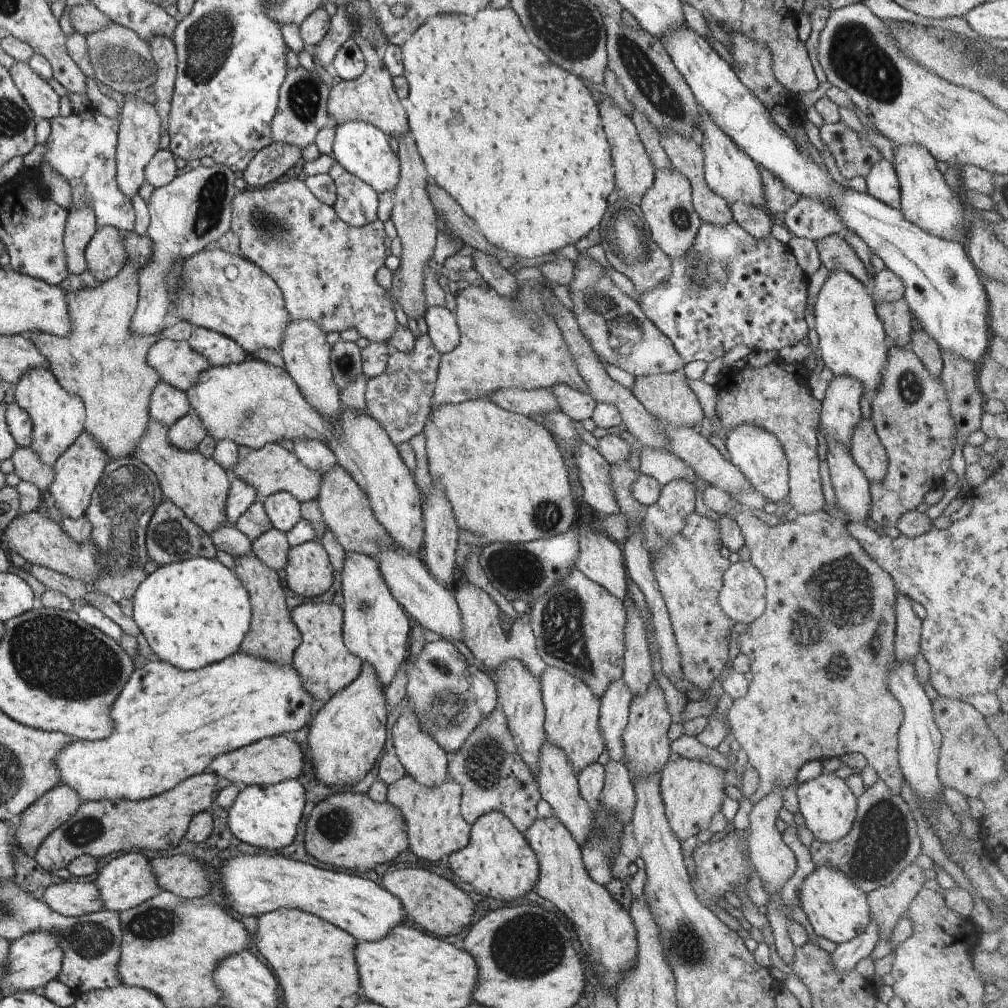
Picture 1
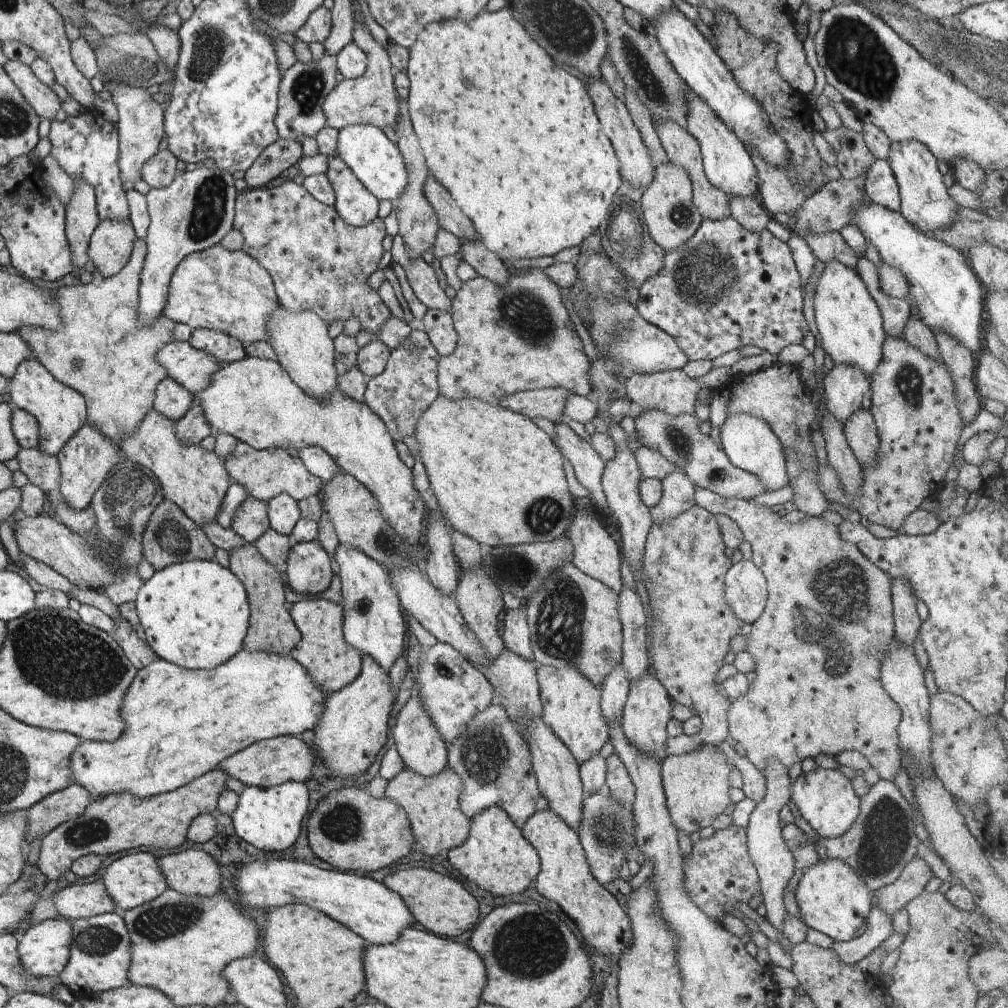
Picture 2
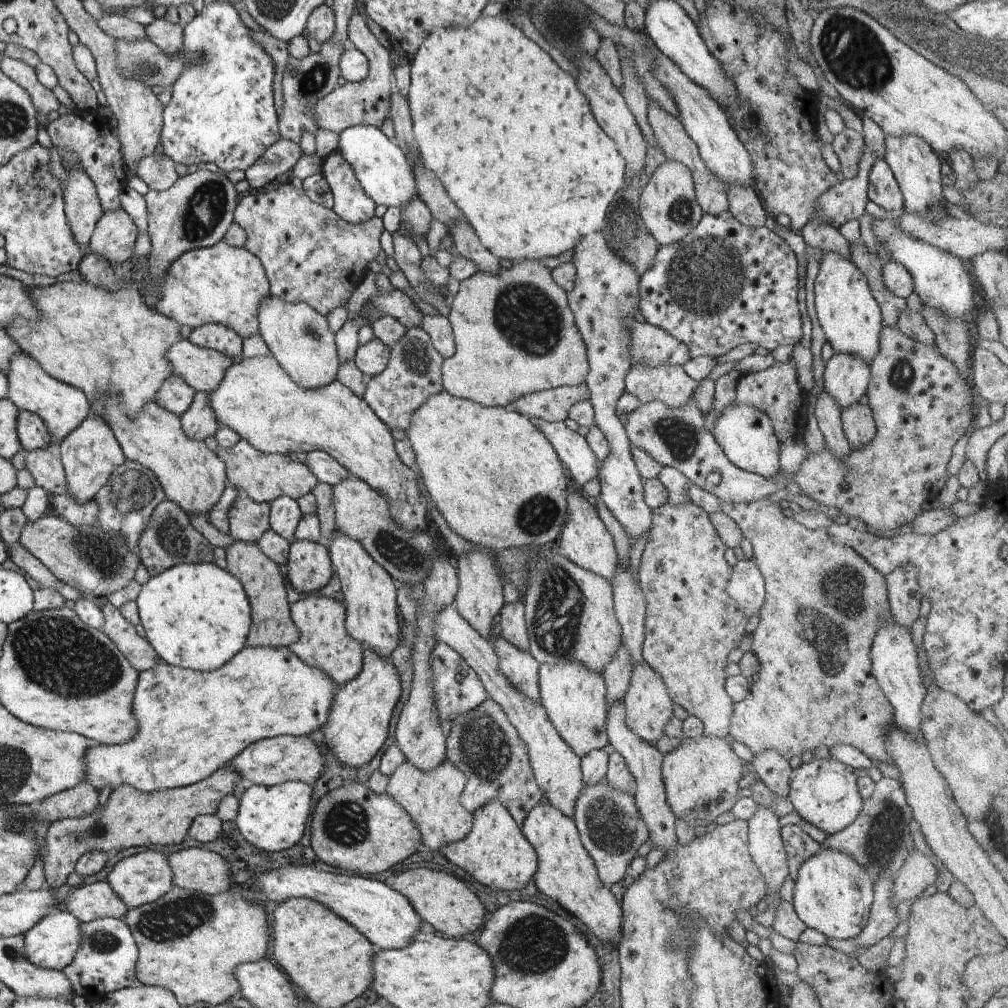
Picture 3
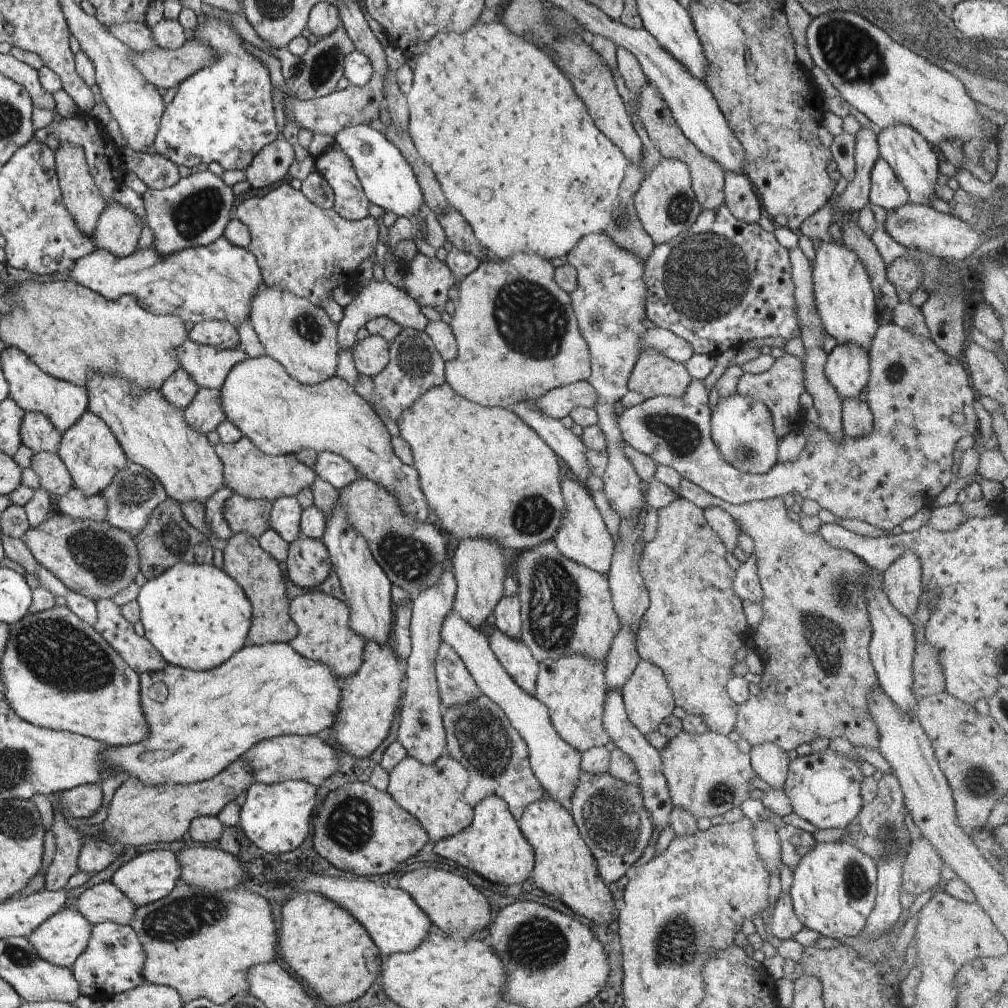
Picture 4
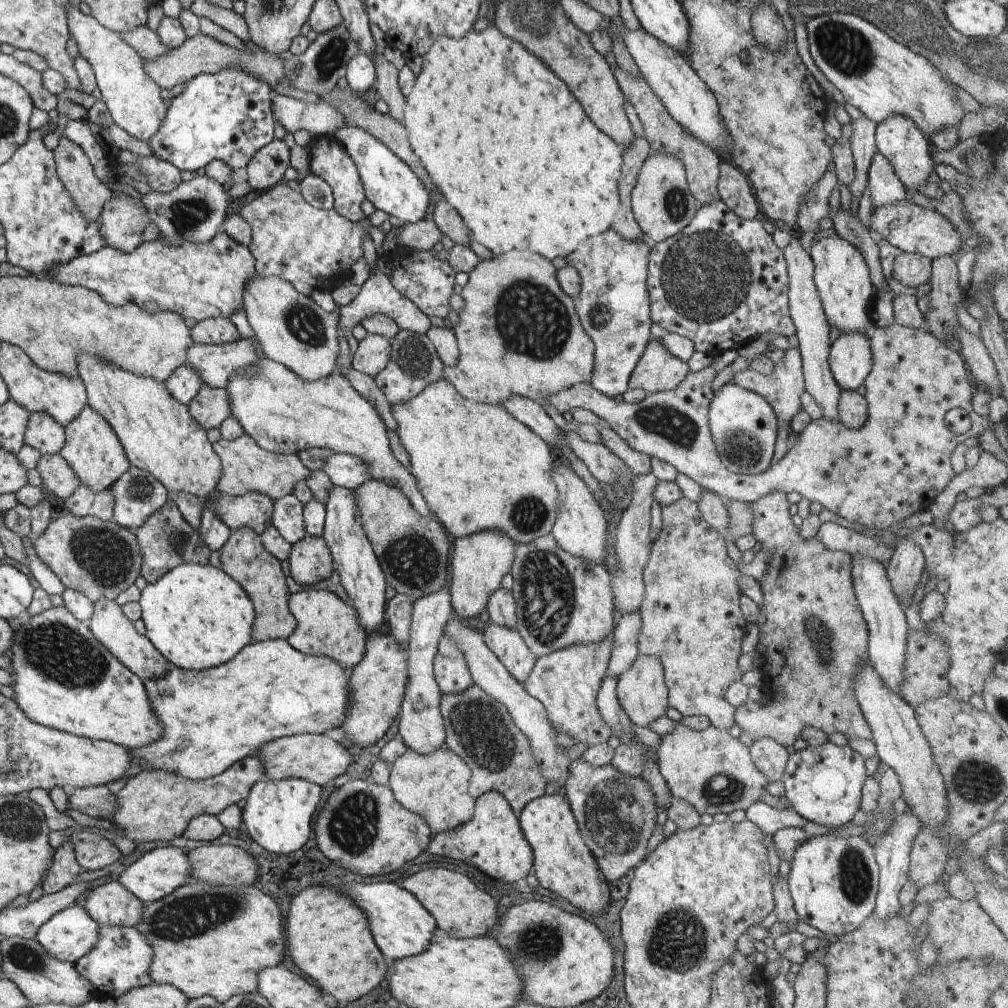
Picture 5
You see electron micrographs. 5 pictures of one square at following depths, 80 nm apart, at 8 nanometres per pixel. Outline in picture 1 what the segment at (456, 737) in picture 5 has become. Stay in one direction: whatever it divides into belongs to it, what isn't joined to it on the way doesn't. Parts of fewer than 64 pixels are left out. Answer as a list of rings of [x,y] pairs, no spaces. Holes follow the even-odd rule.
[[[500,706],[476,725],[456,752],[448,754],[448,762],[449,778],[462,787],[461,813],[470,826],[480,815],[500,811],[523,833],[538,818],[536,805],[541,792],[537,777],[520,756]]]

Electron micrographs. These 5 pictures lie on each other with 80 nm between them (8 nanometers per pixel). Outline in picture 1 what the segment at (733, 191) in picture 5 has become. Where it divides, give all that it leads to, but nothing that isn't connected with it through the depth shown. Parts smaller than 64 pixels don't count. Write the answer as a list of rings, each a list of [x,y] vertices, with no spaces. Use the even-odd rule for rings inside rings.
[[[735,202],[730,207],[733,220],[755,239],[770,235],[775,219],[768,211],[743,202]]]

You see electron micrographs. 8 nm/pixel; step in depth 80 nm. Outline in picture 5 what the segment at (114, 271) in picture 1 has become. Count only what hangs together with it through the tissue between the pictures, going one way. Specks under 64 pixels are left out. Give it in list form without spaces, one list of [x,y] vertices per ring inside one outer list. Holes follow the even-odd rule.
[[[114,197],[99,215],[101,233],[107,246],[132,252],[142,244],[142,232],[150,222],[149,210],[133,197]]]

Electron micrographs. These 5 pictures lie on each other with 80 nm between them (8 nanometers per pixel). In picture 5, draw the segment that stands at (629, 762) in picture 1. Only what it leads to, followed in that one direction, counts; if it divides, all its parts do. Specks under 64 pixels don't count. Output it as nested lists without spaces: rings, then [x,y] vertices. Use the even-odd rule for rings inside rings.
[[[638,654],[636,660],[617,676],[616,694],[620,706],[633,724],[648,727],[650,722],[664,715],[669,704],[660,659],[656,655]]]

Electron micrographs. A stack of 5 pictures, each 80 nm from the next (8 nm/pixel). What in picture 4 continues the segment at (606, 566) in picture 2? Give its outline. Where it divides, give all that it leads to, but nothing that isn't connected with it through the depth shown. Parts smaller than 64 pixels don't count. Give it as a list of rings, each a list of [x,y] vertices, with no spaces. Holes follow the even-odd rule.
[[[566,470],[562,473],[560,488],[565,505],[560,524],[552,538],[555,545],[566,558],[608,575],[613,561],[615,542],[591,494],[583,482]]]

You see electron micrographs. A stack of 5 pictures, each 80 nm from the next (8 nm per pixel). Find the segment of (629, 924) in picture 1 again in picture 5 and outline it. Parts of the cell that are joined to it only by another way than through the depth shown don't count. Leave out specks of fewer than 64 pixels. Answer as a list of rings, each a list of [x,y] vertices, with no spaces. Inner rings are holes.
[[[563,793],[544,794],[532,799],[524,806],[518,817],[520,828],[533,848],[533,873],[537,876],[540,884],[544,888],[560,894],[564,900],[568,900],[570,904],[580,908],[580,910],[584,910],[584,912],[588,912],[593,916],[604,914],[604,910],[608,910],[609,907],[607,903],[612,902],[609,897],[610,888],[608,887],[608,880],[600,870],[593,852],[585,843],[571,806]]]

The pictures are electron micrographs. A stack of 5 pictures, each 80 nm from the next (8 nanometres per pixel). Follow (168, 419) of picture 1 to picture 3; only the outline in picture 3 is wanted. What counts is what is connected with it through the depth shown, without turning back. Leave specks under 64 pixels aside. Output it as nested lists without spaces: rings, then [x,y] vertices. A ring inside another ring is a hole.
[[[175,372],[163,383],[162,389],[155,399],[158,406],[180,418],[190,408],[195,396],[195,390],[190,388]]]

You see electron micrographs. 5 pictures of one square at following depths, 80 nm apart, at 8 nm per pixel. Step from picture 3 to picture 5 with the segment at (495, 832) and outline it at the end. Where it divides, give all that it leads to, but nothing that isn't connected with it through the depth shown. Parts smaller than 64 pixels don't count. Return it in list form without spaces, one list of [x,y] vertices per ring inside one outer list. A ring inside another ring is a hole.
[[[496,791],[481,794],[475,802],[473,817],[452,830],[436,833],[428,848],[432,854],[460,860],[475,866],[496,880],[518,882],[533,873],[534,853],[519,825],[511,804]]]

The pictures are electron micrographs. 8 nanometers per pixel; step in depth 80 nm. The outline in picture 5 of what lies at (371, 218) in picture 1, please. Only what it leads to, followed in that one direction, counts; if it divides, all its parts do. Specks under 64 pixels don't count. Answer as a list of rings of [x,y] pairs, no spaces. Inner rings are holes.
[[[317,137],[308,149],[309,168],[312,174],[324,179],[333,190],[333,208],[338,214],[356,223],[364,218],[360,205],[365,199],[363,184],[352,157],[334,137]]]

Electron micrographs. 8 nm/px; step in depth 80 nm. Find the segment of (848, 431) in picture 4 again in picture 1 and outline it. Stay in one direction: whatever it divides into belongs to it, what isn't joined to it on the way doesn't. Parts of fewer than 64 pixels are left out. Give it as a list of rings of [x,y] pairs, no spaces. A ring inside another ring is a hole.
[[[861,416],[851,436],[850,451],[870,483],[883,480],[888,466],[888,457],[877,435],[874,418],[866,419]]]

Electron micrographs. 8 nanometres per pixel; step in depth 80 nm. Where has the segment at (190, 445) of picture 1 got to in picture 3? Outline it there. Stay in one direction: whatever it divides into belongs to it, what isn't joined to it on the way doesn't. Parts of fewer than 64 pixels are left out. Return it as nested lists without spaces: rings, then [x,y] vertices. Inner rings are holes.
[[[195,392],[192,405],[184,412],[180,422],[184,434],[192,440],[204,441],[219,430],[219,422],[204,392]]]

